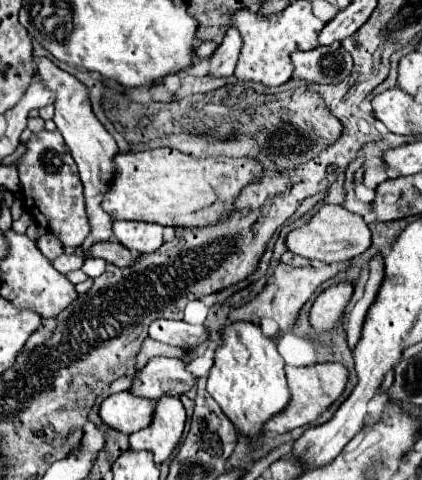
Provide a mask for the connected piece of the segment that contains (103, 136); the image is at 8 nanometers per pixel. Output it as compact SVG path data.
M46 57L40 59L38 71L40 71L40 75L44 75L44 83L48 83L48 87L52 87L52 91L56 91L54 123L56 123L58 131L62 133L66 145L70 147L72 157L74 157L74 161L80 169L80 181L82 181L82 187L84 187L84 205L86 205L86 213L88 213L88 221L90 221L90 235L84 239L80 249L84 251L84 257L90 257L88 251L94 243L116 241L116 237L112 233L114 219L106 211L102 211L100 203L102 203L102 197L106 195L106 191L110 189L110 185L116 177L114 157L118 155L118 145L112 139L112 135L102 127L102 123L96 119L96 115L92 113L92 107L90 107L90 101L88 101L88 89L76 77L58 69Z

